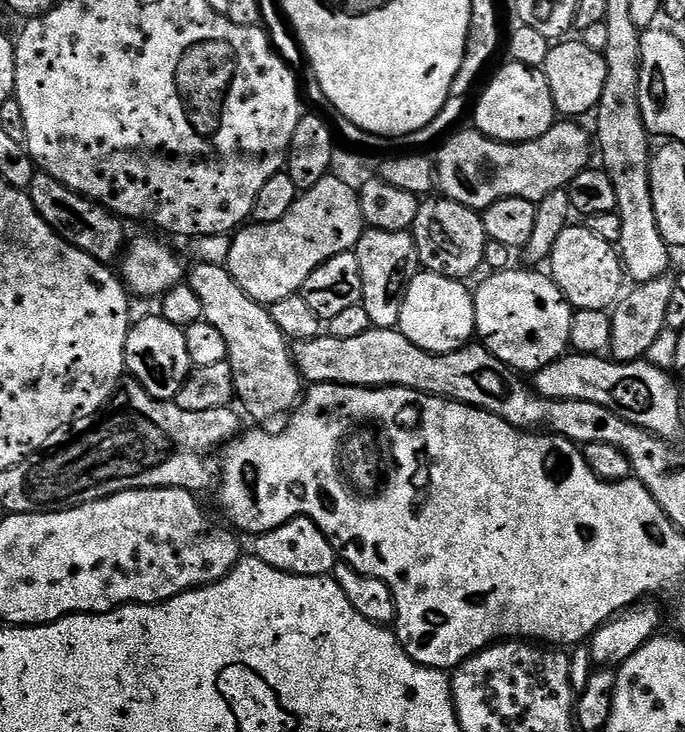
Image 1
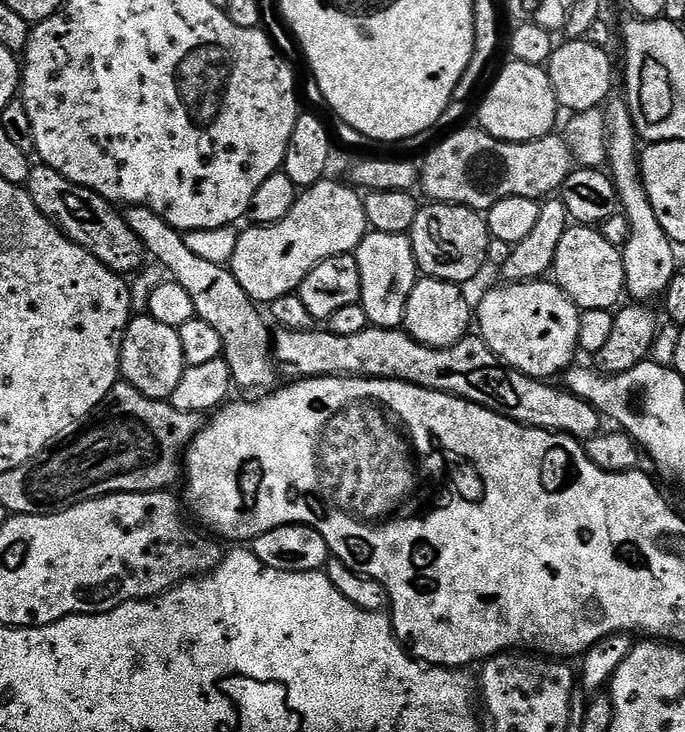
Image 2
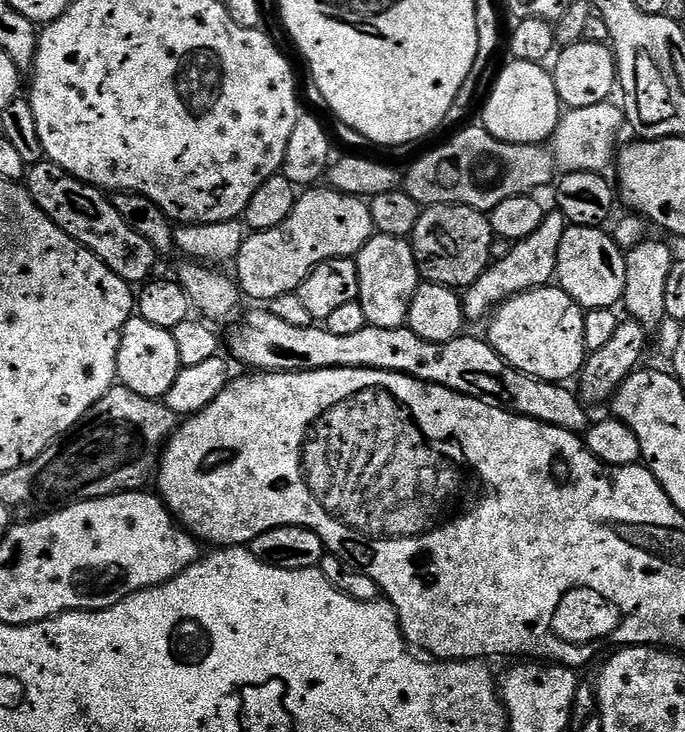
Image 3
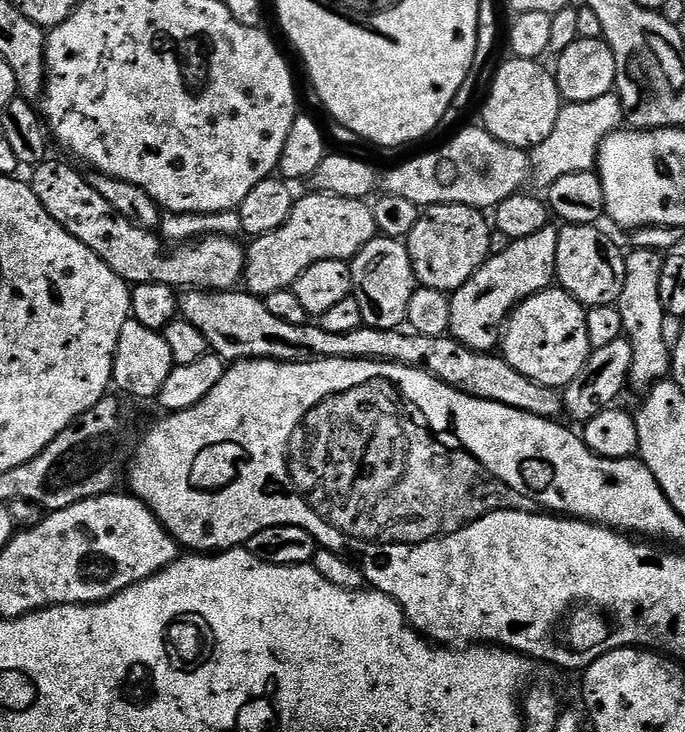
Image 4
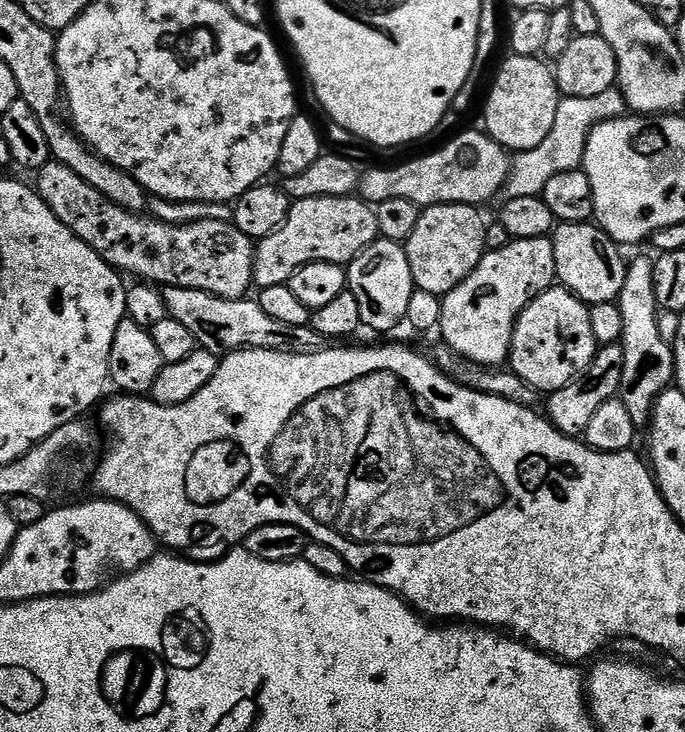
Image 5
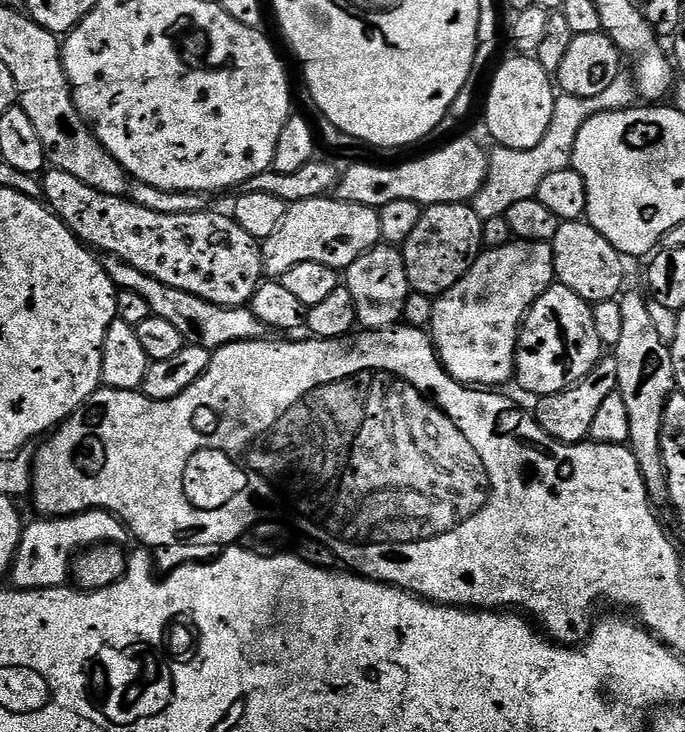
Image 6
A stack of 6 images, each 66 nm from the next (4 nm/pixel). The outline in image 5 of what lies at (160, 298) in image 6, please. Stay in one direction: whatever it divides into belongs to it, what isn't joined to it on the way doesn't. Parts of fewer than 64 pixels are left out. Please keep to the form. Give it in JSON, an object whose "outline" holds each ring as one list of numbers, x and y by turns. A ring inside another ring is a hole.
{"outline":[[167,286,163,289,168,315,173,316,190,334,194,334,197,345,223,357,230,352,243,348,261,348,279,352,310,352,319,349,322,337,310,326,286,326,262,310,255,299,227,300,210,294,206,290,190,290,182,286]]}

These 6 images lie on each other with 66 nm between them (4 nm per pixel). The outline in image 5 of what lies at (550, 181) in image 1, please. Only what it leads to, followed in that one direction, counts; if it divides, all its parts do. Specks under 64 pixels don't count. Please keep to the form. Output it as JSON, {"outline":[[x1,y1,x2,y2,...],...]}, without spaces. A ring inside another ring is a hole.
{"outline":[[464,132,456,136,445,148,396,164,393,168,372,168,360,178,359,195,375,206,386,198,410,198,410,202,427,206,430,204,475,204,484,206,491,196,500,196,508,183,508,173,513,161,508,149,497,140,480,132]]}

